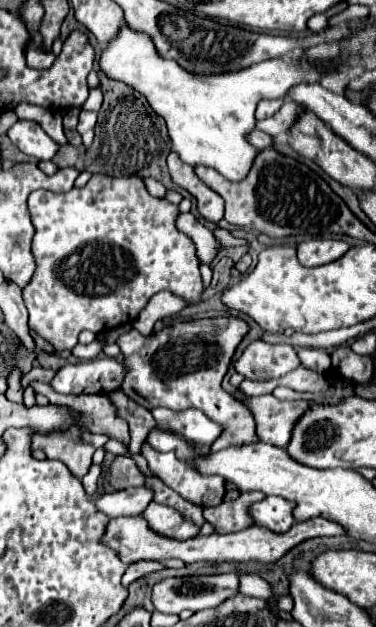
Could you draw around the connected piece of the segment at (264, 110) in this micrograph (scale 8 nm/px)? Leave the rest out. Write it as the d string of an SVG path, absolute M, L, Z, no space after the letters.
M274 98L274 100L260 100L258 102L258 108L256 108L256 118L262 120L262 118L268 118L270 114L276 114L280 110L280 106L284 104L282 98Z

